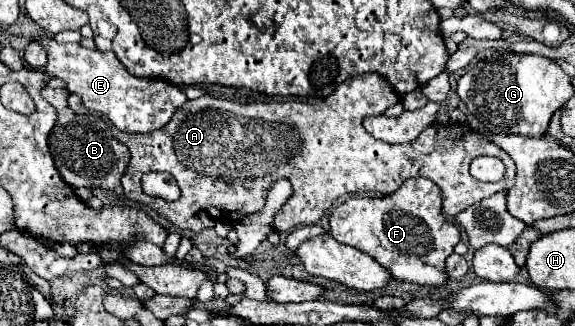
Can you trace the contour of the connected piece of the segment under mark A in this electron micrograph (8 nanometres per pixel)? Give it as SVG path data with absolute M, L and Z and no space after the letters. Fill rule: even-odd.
M368 73L368 75L356 75L356 77L348 79L348 81L344 81L332 95L328 95L326 99L322 99L320 103L314 103L314 105L310 105L310 103L300 103L300 101L284 101L284 103L282 103L282 101L278 101L278 103L238 103L238 101L230 101L230 99L214 99L214 97L210 97L210 95L200 97L200 99L194 99L194 101L186 101L184 107L180 107L180 111L176 111L176 115L170 119L168 127L162 127L160 131L152 131L152 133L144 133L144 135L132 135L132 133L124 133L124 131L118 131L118 129L112 131L114 137L130 149L130 163L128 163L128 169L126 169L126 173L124 173L124 177L122 177L124 195L130 197L130 199L134 199L134 201L140 201L140 203L150 205L150 207L156 209L162 217L168 217L176 227L180 227L181 230L187 230L188 226L194 229L194 217L196 217L198 211L208 211L210 217L214 217L214 219L218 219L218 221L222 221L222 223L230 223L230 225L236 223L238 219L242 219L242 215L258 213L258 211L264 207L266 193L268 193L270 185L272 185L276 179L286 177L286 179L292 181L294 193L292 193L292 197L286 201L286 205L280 209L280 213L276 215L276 219L274 219L274 229L276 229L276 231L294 231L298 225L312 225L312 223L316 223L316 221L332 207L332 203L334 203L338 197L350 197L350 195L354 195L354 193L358 193L358 191L376 191L376 193L382 193L382 195L390 195L390 193L394 193L394 191L396 191L406 179L410 179L410 177L426 177L426 179L432 179L432 181L444 191L444 199L448 201L448 215L452 215L452 217L458 215L460 211L464 211L468 205L480 203L484 197L490 197L490 195L494 195L496 191L508 191L508 189L514 185L514 177L516 177L516 175L514 175L512 157L508 157L508 153L502 151L500 147L496 147L494 143L490 143L490 141L486 141L486 139L480 139L480 135L476 135L478 131L470 129L468 125L460 125L460 123L456 123L456 125L430 125L430 127L426 127L426 129L420 133L420 137L418 137L416 141L412 141L412 143L408 143L408 145L390 145L390 143L384 143L384 141L374 139L372 135L368 135L368 133L364 131L364 127L362 127L364 117L383 114L386 107L395 105L399 101L399 95L396 91L390 89L388 81L384 81L380 75L372 75L372 73ZM286 129L296 131L296 137L300 139L300 141L298 141L298 147L296 147L294 151L290 151L288 157L286 157ZM478 155L498 157L498 159L506 165L506 175L504 175L504 179L498 181L498 183L480 183L480 181L476 181L476 179L468 173L468 167L470 167L470 161L472 161L474 157L478 157ZM148 171L166 171L166 173L170 173L170 175L178 181L178 185L180 185L180 191L182 191L180 199L178 199L178 201L168 202L162 201L162 199L158 199L158 197L146 195L146 193L142 191L142 187L140 187L140 179L142 179L142 175L148 173Z

